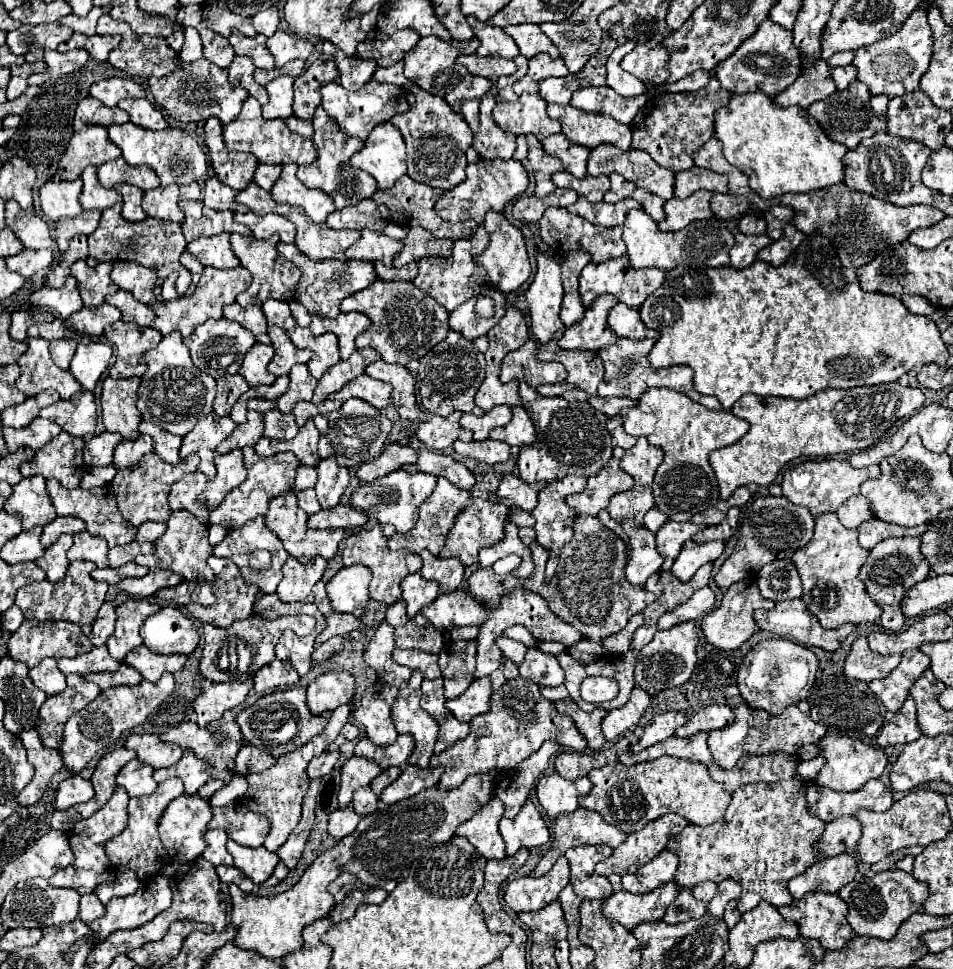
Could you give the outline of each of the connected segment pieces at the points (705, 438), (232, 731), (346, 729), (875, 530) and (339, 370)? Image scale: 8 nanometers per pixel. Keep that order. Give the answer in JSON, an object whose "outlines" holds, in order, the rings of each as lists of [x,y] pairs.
{"outlines":[[[[649,387],[635,407],[621,411],[621,419],[625,433],[645,437],[665,453],[653,479],[653,497],[655,507],[671,521],[689,521],[719,501],[719,487],[715,471],[709,465],[709,453],[737,443],[749,431],[749,423],[731,411],[711,411],[667,387]]],[[[215,721],[213,725],[199,727],[197,723],[181,723],[159,735],[161,741],[177,743],[181,749],[193,749],[197,759],[217,767],[217,775],[235,773],[235,757],[245,745],[239,725],[227,721]]],[[[347,723],[347,725],[343,725],[343,729],[341,729],[341,733],[339,733],[339,737],[333,741],[333,749],[339,749],[343,743],[347,743],[347,741],[353,741],[355,737],[359,737],[359,729],[355,727],[355,725],[351,725],[351,723]]],[[[869,519],[869,523],[863,523],[859,527],[859,545],[867,551],[871,551],[881,539],[887,537],[921,537],[929,525],[917,525],[917,527],[901,527],[893,523],[885,523],[881,519]]],[[[355,349],[349,359],[339,361],[333,367],[329,367],[329,371],[325,371],[325,375],[319,379],[319,385],[315,389],[315,395],[313,395],[313,401],[311,403],[319,405],[321,401],[325,401],[329,393],[335,393],[345,383],[349,383],[357,375],[365,373],[365,367],[369,363],[377,361],[379,357],[381,355],[377,351],[373,351],[373,349]]]]}

